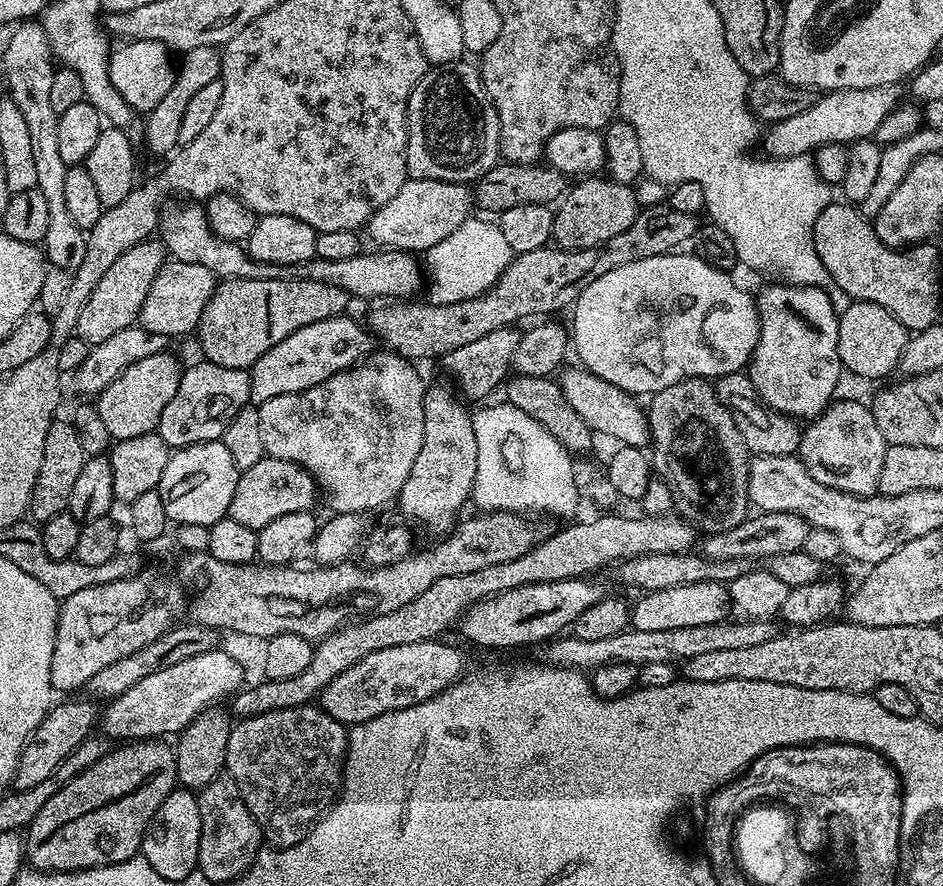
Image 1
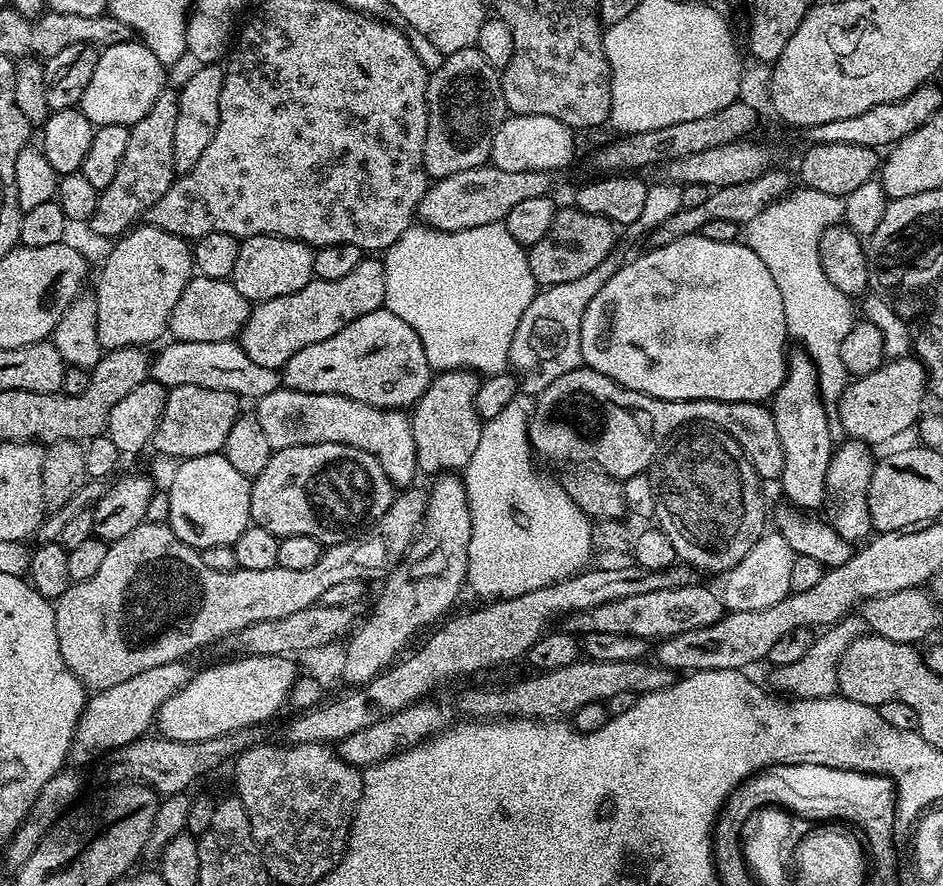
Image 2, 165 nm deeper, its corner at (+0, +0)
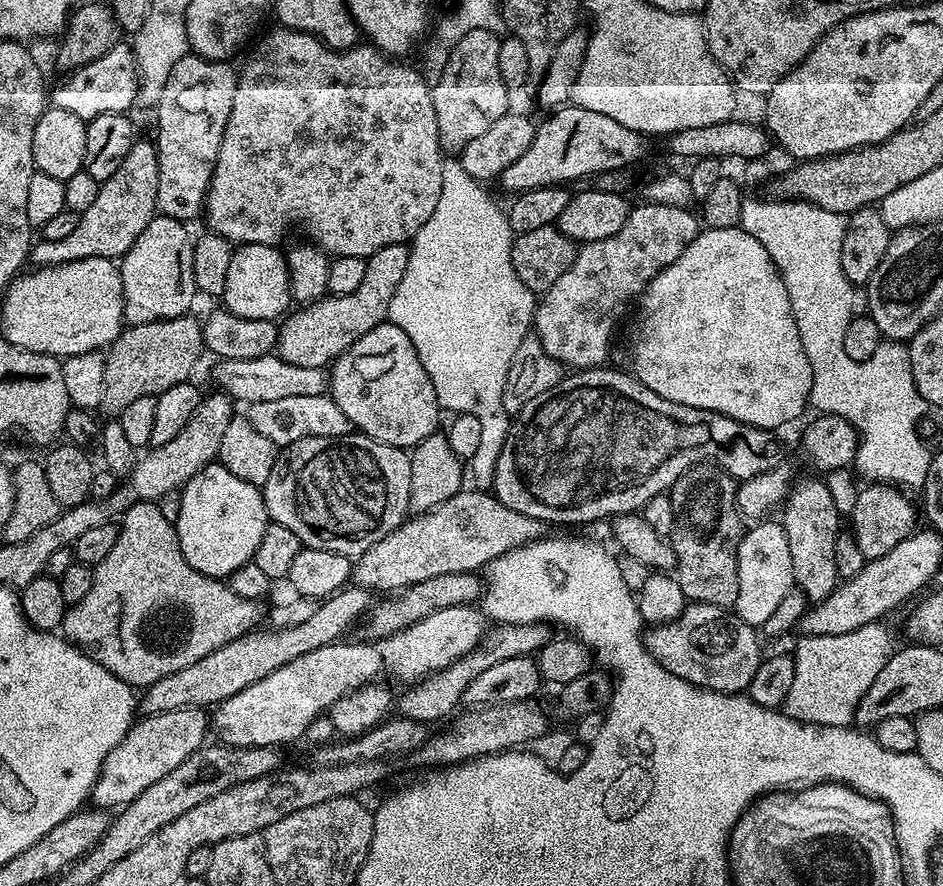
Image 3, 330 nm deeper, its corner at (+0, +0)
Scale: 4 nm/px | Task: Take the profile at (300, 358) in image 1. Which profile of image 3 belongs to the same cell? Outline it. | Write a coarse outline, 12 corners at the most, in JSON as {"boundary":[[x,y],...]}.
{"boundary":[[374,326],[330,365],[363,435],[411,450],[442,409],[412,339]]}

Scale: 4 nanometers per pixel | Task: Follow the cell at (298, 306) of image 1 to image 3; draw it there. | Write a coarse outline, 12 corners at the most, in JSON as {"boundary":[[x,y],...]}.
{"boundary":[[408,244],[382,246],[354,294],[325,294],[279,325],[275,351],[327,369],[385,323]]}

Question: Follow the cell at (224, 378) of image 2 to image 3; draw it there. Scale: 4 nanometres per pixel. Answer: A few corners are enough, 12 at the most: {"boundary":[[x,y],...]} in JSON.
{"boundary":[[279,354],[221,359],[219,391],[247,406],[323,396],[325,369]]}

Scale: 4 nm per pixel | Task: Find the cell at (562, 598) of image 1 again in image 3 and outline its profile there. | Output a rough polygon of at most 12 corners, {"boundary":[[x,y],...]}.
{"boundary":[[685,603],[643,633],[678,680],[743,693],[762,659],[753,625]]}

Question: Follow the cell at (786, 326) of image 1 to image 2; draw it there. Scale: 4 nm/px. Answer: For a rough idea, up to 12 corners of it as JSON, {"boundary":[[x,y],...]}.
{"boundary":[[808,353],[770,401],[785,501],[825,503],[834,451]]}

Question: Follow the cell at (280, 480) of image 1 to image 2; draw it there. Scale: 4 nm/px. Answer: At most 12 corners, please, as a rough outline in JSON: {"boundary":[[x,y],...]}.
{"boundary":[[358,446],[277,448],[251,523],[341,544],[390,510],[394,485]]}

